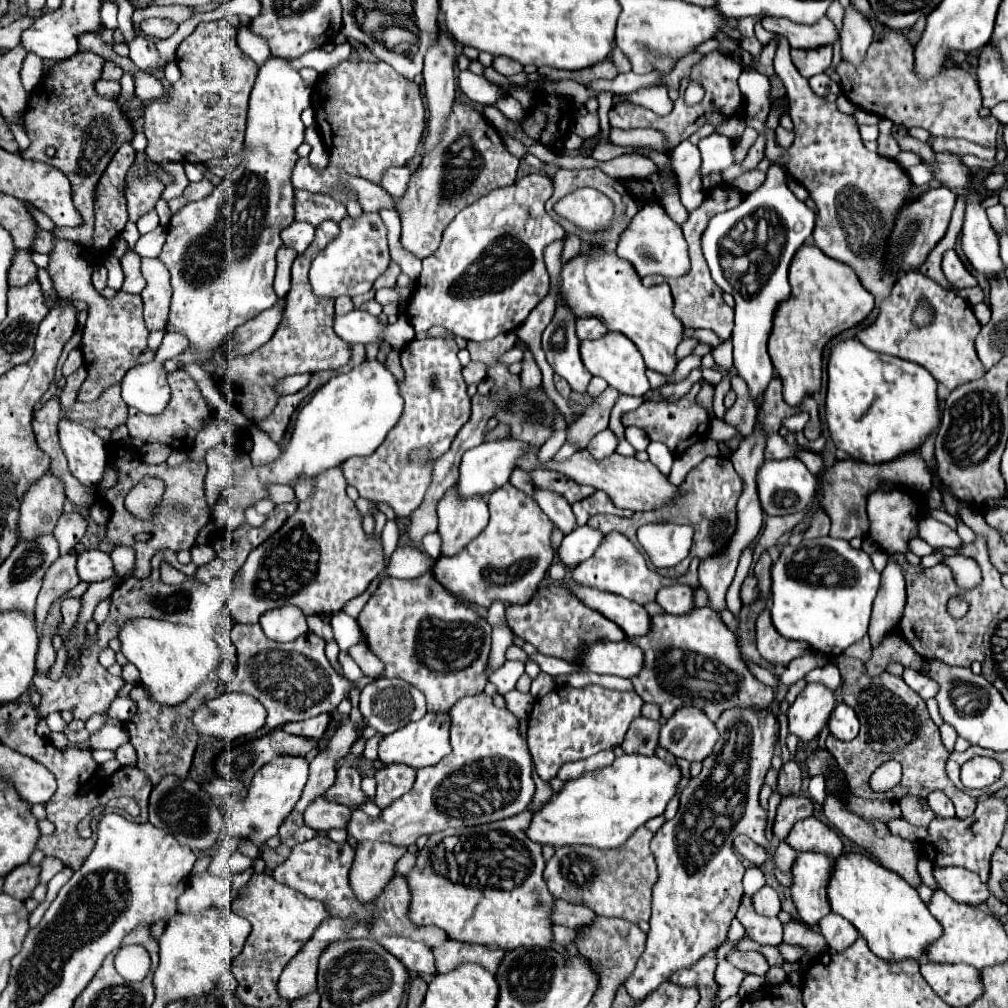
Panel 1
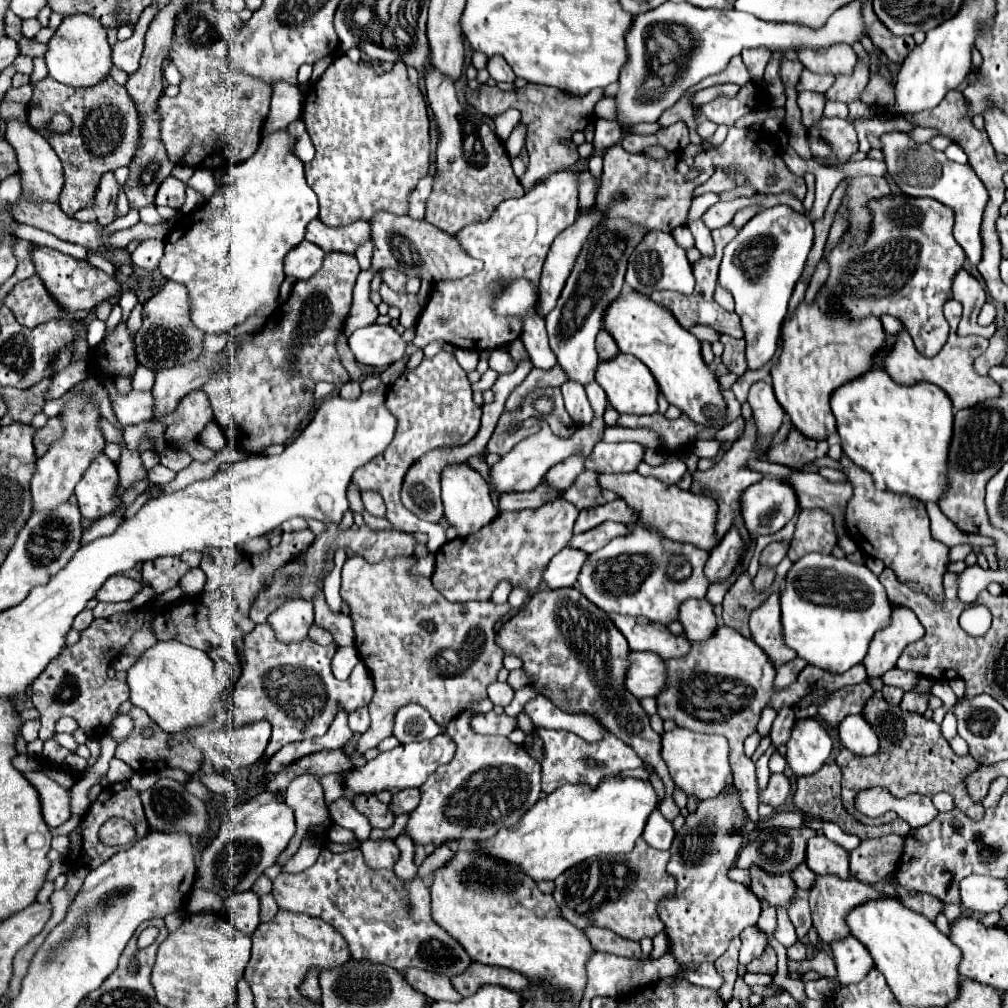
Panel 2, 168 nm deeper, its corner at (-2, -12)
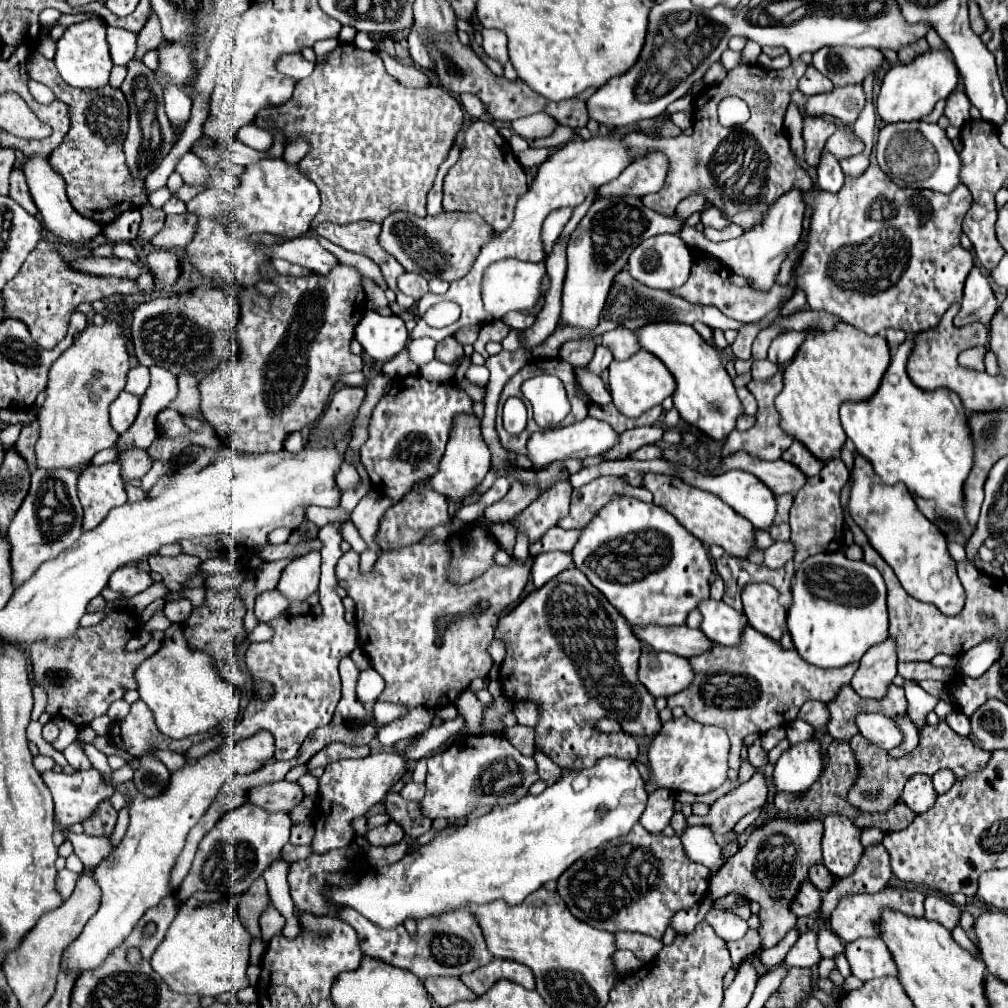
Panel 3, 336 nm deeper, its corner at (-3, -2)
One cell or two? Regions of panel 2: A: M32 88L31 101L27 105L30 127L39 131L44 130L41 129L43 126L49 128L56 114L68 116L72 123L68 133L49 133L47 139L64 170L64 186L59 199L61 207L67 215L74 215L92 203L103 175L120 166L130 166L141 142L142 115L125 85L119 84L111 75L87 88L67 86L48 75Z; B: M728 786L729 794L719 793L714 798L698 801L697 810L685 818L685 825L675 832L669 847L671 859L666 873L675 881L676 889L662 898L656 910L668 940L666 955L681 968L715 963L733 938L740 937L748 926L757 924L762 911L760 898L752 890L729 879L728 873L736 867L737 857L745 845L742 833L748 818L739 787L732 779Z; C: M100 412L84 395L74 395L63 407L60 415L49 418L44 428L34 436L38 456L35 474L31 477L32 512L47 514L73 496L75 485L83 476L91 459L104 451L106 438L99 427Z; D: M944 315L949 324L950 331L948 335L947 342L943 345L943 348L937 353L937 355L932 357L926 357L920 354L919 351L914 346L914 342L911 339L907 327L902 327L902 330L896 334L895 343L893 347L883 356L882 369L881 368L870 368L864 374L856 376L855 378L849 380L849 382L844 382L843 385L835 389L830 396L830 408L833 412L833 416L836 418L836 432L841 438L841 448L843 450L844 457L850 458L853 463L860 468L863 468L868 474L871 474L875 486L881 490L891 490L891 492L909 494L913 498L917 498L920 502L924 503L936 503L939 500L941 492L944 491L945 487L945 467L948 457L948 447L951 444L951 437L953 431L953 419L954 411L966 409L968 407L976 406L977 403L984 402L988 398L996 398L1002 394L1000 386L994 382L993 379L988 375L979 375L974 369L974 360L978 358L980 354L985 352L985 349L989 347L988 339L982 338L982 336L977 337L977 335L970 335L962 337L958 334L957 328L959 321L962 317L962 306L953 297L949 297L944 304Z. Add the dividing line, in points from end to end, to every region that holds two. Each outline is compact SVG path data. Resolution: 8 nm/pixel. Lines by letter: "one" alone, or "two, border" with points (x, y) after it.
A: one
B: one
C: two, border (60, 415), (64, 428), (62, 435), (38, 458)
D: two, border (882, 368), (898, 383), (913, 384), (919, 380), (934, 383), (948, 396), (954, 410)

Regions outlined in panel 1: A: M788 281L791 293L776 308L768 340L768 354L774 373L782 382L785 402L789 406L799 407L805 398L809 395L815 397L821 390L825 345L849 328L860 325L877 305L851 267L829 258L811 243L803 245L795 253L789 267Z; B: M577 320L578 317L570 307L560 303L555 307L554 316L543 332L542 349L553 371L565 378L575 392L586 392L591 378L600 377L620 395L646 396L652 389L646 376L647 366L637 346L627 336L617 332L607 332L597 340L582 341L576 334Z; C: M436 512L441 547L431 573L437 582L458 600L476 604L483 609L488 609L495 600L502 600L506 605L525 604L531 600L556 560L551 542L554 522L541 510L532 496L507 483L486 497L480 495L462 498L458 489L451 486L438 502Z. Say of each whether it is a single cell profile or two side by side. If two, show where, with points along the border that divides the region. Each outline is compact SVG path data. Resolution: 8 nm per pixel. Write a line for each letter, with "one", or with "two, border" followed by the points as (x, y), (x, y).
A: one
B: two, border (581, 340), (579, 344), (581, 361), (592, 376)
C: two, border (486, 497), (489, 514), (488, 522), (457, 553), (440, 555)

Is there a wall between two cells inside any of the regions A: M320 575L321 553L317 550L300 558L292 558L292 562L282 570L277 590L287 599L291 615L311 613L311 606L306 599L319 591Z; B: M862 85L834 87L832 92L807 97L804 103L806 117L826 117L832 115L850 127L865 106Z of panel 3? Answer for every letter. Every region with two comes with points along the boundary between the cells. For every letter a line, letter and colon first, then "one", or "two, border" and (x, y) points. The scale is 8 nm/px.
A: one
B: one

